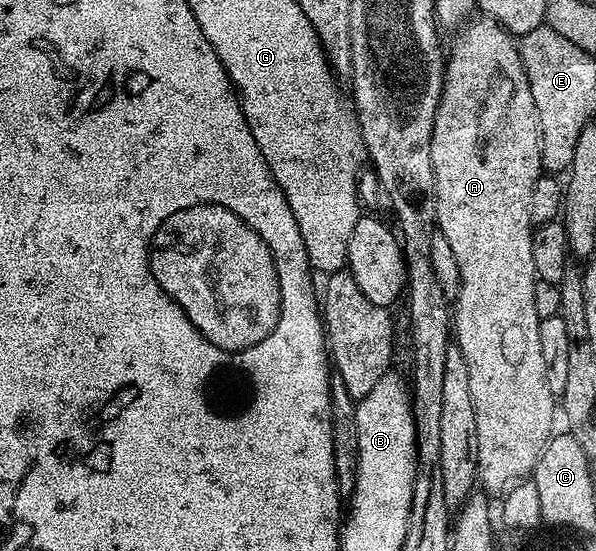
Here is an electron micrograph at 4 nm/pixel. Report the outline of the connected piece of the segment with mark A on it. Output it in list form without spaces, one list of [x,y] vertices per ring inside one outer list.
[[[481,19],[472,24],[467,23],[453,37],[452,44],[462,42],[460,54],[466,58],[453,58],[453,56],[447,55],[444,64],[444,87],[438,100],[430,140],[430,160],[434,168],[434,184],[436,185],[436,226],[439,233],[446,236],[450,249],[454,251],[454,260],[458,260],[458,272],[460,273],[460,287],[454,299],[454,342],[460,347],[462,356],[466,356],[466,369],[470,371],[470,396],[474,400],[474,420],[478,420],[478,468],[476,469],[478,482],[485,491],[500,490],[499,492],[504,492],[513,484],[527,479],[531,475],[532,469],[536,467],[538,456],[542,456],[542,448],[546,448],[548,439],[554,433],[552,421],[558,418],[558,398],[557,395],[550,392],[550,384],[546,384],[546,372],[540,370],[541,318],[534,308],[534,288],[538,279],[532,251],[534,223],[530,216],[530,192],[534,192],[534,184],[542,177],[538,111],[535,108],[527,73],[523,68],[523,60],[519,56],[515,39],[504,27],[498,25],[495,19]]]

